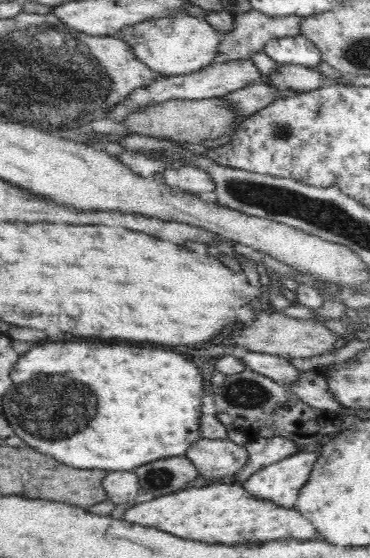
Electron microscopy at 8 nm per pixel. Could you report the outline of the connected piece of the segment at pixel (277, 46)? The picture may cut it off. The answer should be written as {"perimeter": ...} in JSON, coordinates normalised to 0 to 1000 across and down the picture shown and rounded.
{"perimeter":[[[811,61],[727,73],[716,97],[749,115],[819,116],[835,122],[873,113],[868,91],[830,66]]]}

